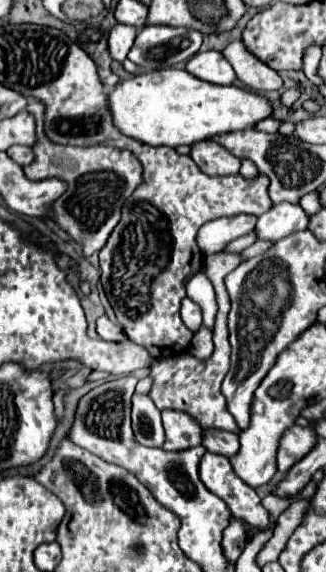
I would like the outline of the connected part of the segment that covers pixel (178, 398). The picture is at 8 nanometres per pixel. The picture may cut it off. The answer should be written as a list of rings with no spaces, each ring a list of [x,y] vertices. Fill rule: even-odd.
[[[218,252],[206,258],[206,276],[210,278],[214,292],[216,292],[216,304],[218,304],[218,314],[216,314],[216,322],[214,322],[214,352],[212,358],[208,360],[196,360],[192,358],[192,362],[198,362],[198,368],[184,368],[184,354],[182,356],[164,356],[152,362],[150,366],[150,376],[152,376],[152,390],[148,392],[148,396],[152,398],[152,402],[156,404],[158,410],[180,410],[186,412],[188,416],[192,416],[200,428],[202,434],[206,430],[218,428],[218,430],[228,430],[238,434],[240,428],[234,420],[234,416],[228,412],[226,408],[226,398],[220,392],[220,384],[226,376],[226,372],[230,370],[230,344],[228,344],[228,312],[230,312],[230,300],[228,300],[228,292],[224,286],[224,278],[242,262],[242,254],[240,252]]]

